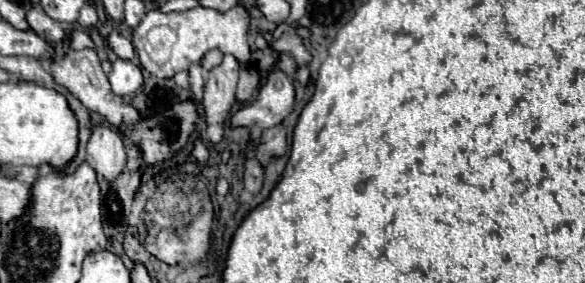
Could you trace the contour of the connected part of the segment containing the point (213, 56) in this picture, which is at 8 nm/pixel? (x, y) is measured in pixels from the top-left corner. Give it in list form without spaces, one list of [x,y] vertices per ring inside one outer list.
[[[219,49],[210,50],[203,58],[203,68],[210,71],[221,64],[223,57],[224,54]]]

